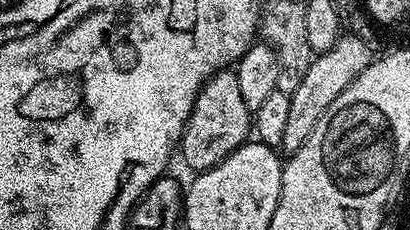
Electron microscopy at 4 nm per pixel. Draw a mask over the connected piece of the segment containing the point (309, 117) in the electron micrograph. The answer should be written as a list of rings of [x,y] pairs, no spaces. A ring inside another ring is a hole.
[[[345,34],[336,41],[334,47],[326,52],[317,54],[310,65],[306,76],[299,83],[296,92],[292,93],[289,103],[289,113],[284,128],[281,150],[288,155],[296,153],[304,146],[304,141],[309,137],[318,119],[330,105],[342,93],[342,91],[355,79],[366,66],[372,62],[372,54],[365,41]]]

